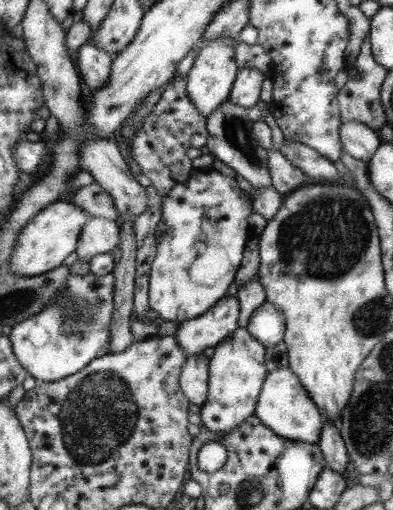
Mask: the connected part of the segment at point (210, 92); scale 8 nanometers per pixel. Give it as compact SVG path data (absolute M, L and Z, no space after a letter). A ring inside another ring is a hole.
M235 37L208 39L199 50L196 60L188 73L186 92L195 109L207 119L222 103L231 98L233 82L240 68L235 60Z

